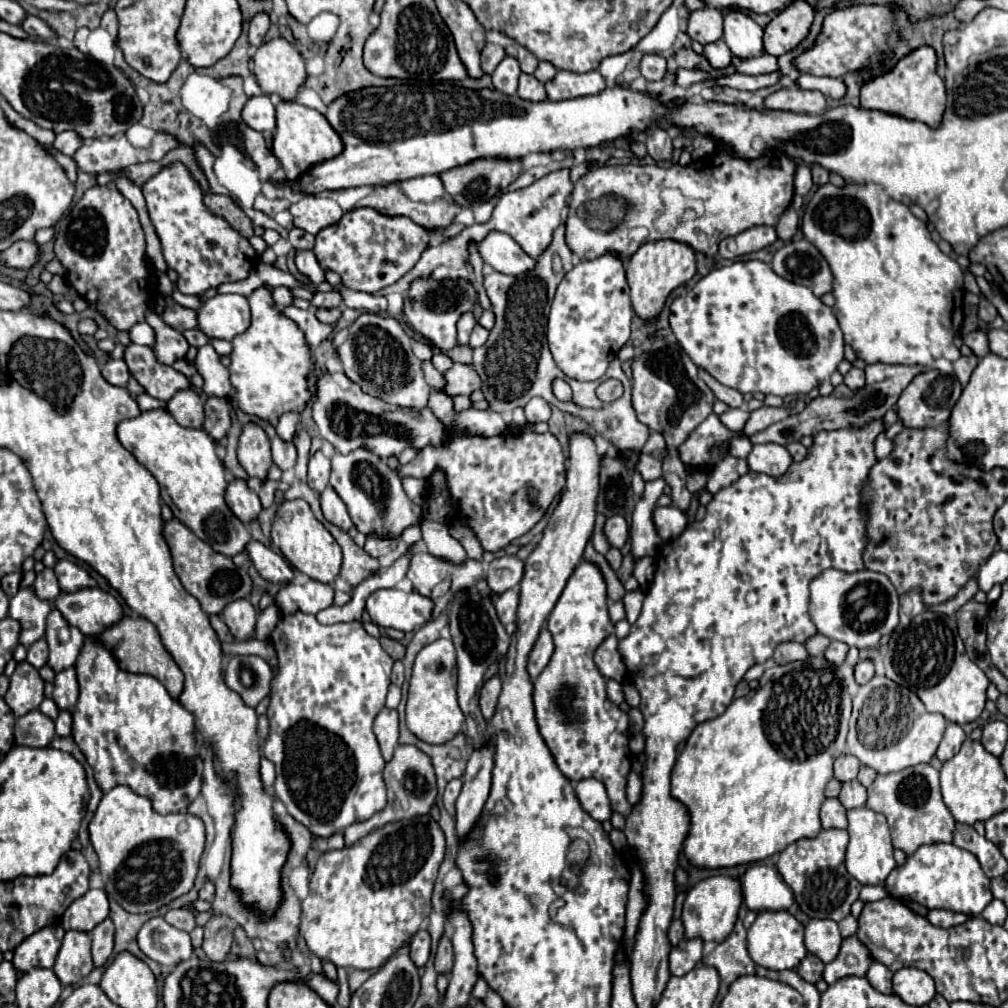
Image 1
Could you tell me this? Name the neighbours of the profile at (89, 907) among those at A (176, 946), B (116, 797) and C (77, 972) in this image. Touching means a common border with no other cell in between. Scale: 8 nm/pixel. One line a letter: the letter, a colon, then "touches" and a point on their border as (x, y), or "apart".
A: apart
B: touches (106, 892)
C: touches (78, 930)

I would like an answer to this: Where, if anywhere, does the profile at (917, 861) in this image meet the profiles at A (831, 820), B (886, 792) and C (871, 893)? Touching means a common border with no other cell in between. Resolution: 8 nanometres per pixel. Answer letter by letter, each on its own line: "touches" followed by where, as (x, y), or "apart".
A: apart
B: touches (929, 845)
C: touches (887, 890)

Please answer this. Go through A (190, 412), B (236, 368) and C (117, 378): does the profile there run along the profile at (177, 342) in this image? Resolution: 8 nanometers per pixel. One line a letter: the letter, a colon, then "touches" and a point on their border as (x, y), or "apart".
A: apart
B: apart
C: apart

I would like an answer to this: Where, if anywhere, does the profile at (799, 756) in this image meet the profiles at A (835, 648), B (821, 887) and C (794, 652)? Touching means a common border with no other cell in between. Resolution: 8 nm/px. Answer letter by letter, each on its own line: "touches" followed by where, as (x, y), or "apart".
A: touches (829, 661)
B: touches (798, 840)
C: touches (793, 661)

